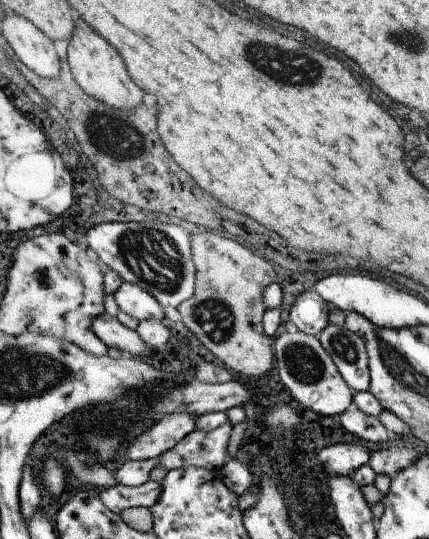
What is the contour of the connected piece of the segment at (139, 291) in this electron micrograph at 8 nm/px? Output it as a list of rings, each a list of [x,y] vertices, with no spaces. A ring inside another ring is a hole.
[[[123,281],[123,284],[114,292],[114,298],[121,311],[138,321],[143,319],[155,319],[158,321],[165,318],[163,305],[140,285]]]

